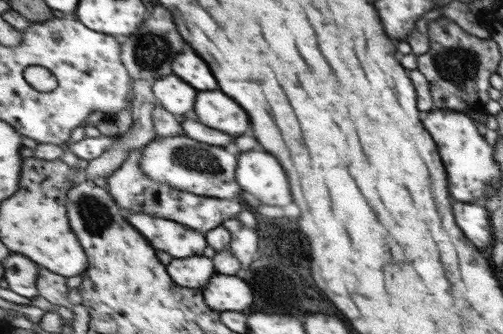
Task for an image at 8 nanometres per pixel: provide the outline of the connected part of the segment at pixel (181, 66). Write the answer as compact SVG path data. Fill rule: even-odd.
M185 48L185 52L177 56L177 60L173 62L173 70L173 73L197 90L215 90L215 88L219 88L217 78L211 72L209 64L201 56L197 56L193 48Z

